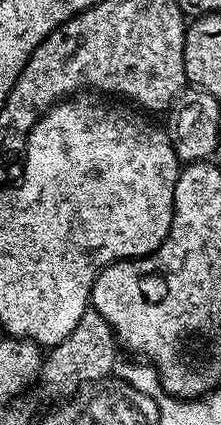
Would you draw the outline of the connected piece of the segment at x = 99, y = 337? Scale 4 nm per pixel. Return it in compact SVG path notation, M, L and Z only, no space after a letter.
M89 309L82 313L82 321L78 321L74 333L70 333L66 341L51 348L43 356L38 383L44 386L44 391L48 395L75 396L79 392L76 390L83 383L99 384L115 372L118 362L116 351L118 352L118 344L111 325L97 311Z

